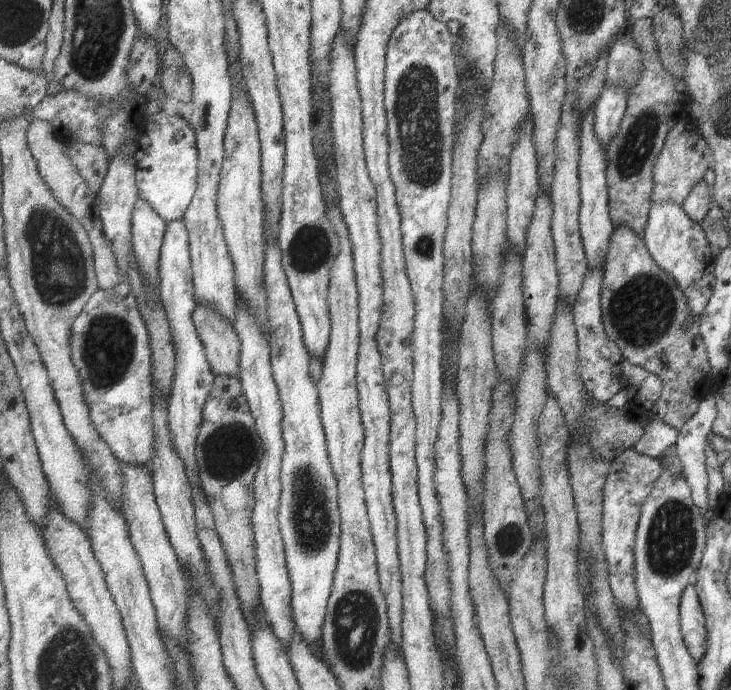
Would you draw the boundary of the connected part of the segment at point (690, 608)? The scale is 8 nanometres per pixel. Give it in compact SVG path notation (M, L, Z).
M692 582L687 583L679 597L679 626L683 644L697 664L705 652L705 620Z

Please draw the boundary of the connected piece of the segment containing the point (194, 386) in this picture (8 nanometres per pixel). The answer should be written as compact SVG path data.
M184 219L166 222L167 230L163 242L162 259L159 264L161 284L159 288L163 308L166 309L169 318L171 332L174 333L175 348L178 349L178 365L175 366L175 380L173 392L169 397L169 416L171 440L175 450L181 456L183 464L186 464L187 476L191 488L195 484L202 484L199 475L198 436L204 425L204 407L210 399L211 391L214 390L216 376L207 358L206 348L203 346L202 337L199 336L198 328L195 328L194 312L198 307L195 302L194 269L192 268L191 256L189 256L189 232Z

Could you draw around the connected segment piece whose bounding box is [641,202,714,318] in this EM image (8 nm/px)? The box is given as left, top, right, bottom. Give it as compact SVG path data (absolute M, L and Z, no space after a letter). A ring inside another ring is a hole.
M659 202L650 204L645 228L641 234L647 254L657 264L657 268L661 268L667 276L671 276L671 280L675 280L677 288L683 293L689 312L695 318L703 314L705 305L711 298L714 281L712 267L714 260L711 258L709 244L699 225L685 216L685 212L678 204Z

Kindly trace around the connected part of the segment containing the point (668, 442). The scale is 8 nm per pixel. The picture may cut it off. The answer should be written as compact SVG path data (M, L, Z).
M649 416L649 424L643 428L643 436L633 444L632 451L641 456L659 459L659 456L670 448L677 438L678 431L667 426L656 416Z

